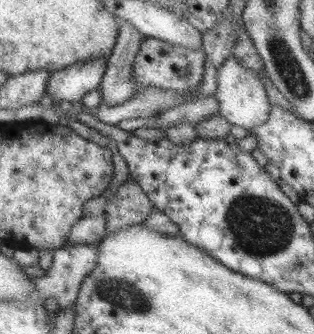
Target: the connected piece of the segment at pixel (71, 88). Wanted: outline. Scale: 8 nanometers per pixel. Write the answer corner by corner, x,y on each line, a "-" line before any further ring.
99,56
54,71
48,77
45,94
52,97
55,104
61,100
74,105
79,104
88,92
99,88
107,67
107,60
105,56

